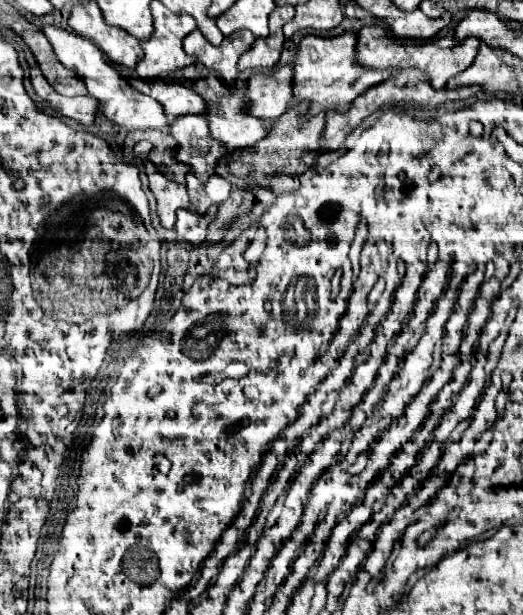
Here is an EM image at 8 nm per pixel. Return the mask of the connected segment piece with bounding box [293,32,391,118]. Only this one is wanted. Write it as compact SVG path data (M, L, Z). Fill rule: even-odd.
M347 32L333 38L321 38L313 34L303 36L293 62L293 98L309 102L307 118L329 110L347 112L351 102L361 92L391 76L391 70L369 70L357 66L353 56L355 42L357 42L355 34L347 34Z

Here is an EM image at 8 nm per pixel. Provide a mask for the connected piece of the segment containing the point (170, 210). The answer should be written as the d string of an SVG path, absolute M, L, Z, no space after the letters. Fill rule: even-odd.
M144 159L145 172L149 180L150 190L153 192L157 214L165 228L173 228L175 212L179 208L189 208L189 196L186 186L168 180L158 168L149 160Z

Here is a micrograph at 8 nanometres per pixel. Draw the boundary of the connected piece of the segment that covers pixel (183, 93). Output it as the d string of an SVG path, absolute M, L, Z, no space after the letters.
M129 78L129 84L135 90L155 98L165 108L165 114L171 118L205 112L203 98L195 90L185 88L183 84L167 80L141 80L141 78Z

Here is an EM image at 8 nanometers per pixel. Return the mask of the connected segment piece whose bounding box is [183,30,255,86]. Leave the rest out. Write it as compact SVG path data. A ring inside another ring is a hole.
M193 30L185 36L183 48L189 56L195 56L203 66L215 70L227 86L233 86L239 74L237 60L245 50L249 50L253 40L253 32L233 32L233 36L223 38L221 46L211 46L199 30Z

